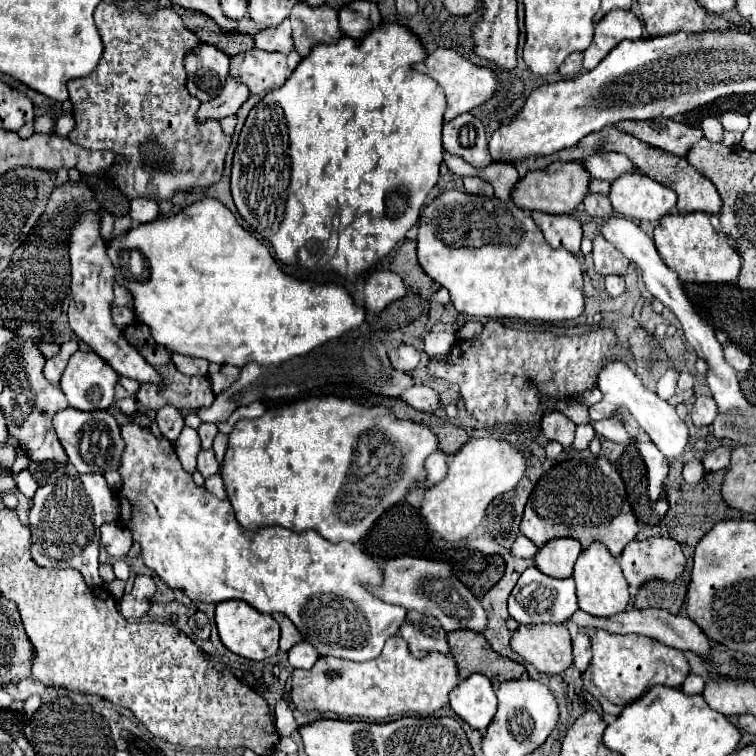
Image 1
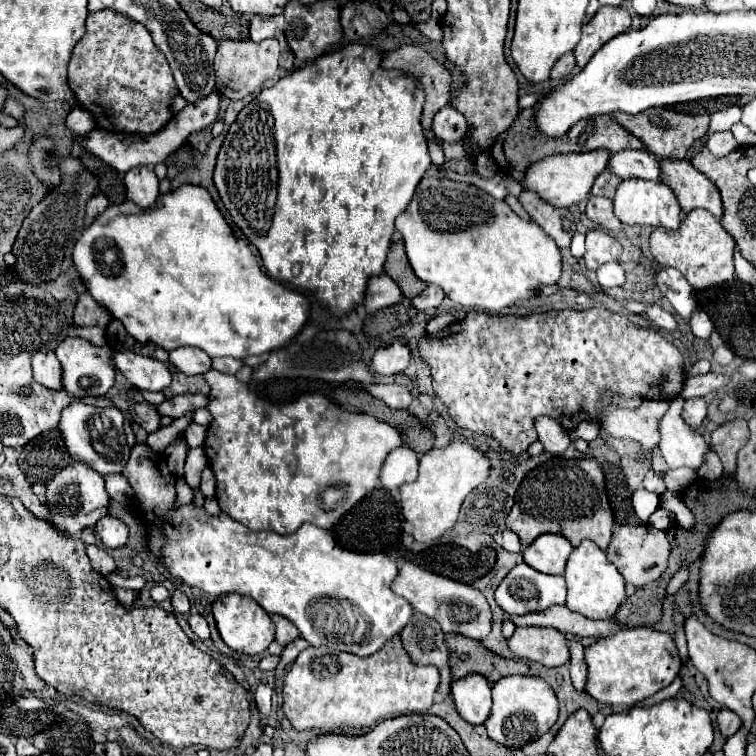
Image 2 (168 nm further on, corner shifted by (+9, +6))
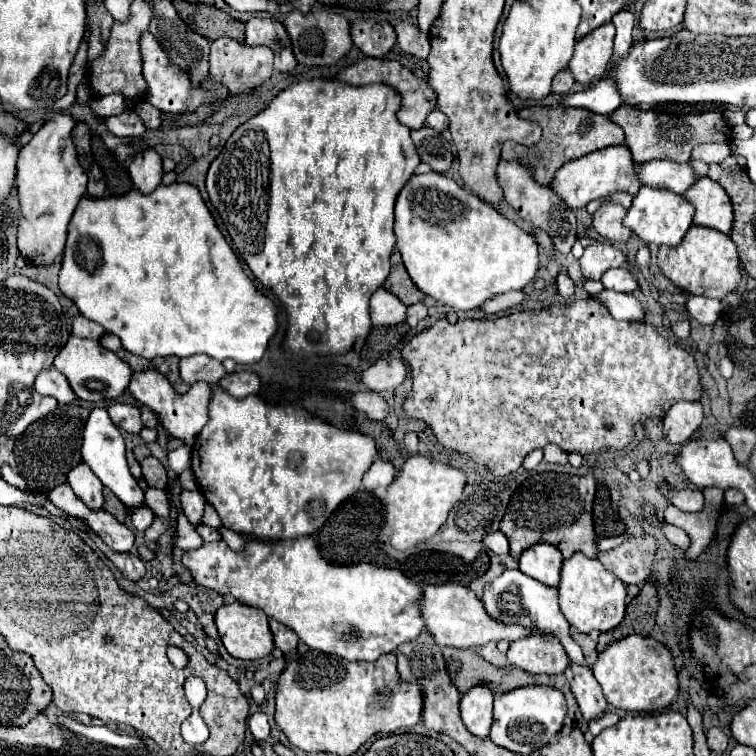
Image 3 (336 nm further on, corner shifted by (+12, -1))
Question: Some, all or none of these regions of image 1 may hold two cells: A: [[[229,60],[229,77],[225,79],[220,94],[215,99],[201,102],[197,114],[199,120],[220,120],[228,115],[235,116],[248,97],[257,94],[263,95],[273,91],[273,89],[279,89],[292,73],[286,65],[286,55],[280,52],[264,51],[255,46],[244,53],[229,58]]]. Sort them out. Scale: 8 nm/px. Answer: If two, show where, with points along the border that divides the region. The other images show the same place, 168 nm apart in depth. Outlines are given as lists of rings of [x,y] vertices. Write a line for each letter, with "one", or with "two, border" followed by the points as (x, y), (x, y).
A: two, border (229, 76), (235, 77), (242, 82), (251, 94)

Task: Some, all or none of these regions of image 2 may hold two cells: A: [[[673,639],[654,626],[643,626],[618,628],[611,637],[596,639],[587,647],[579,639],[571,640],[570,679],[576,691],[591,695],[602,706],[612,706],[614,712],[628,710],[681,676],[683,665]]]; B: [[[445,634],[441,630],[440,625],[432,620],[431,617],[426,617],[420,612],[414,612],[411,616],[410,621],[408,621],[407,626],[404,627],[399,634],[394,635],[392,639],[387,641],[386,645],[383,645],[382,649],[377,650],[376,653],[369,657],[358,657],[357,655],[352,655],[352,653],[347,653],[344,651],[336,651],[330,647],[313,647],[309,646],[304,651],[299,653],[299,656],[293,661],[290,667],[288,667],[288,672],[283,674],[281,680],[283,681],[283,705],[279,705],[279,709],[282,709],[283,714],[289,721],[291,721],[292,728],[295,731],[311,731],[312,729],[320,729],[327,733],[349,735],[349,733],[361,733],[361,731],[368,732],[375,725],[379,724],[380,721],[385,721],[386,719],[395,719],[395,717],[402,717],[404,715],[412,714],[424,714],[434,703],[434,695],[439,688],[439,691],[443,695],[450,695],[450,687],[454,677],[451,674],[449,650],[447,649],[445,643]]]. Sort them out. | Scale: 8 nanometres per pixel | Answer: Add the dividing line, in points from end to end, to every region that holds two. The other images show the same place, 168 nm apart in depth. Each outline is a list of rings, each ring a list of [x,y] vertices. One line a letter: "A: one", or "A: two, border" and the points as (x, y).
A: two, border (584, 647), (583, 655), (587, 665), (586, 692)
B: two, border (398, 634), (407, 656), (413, 663), (430, 664), (438, 670), (439, 687)

